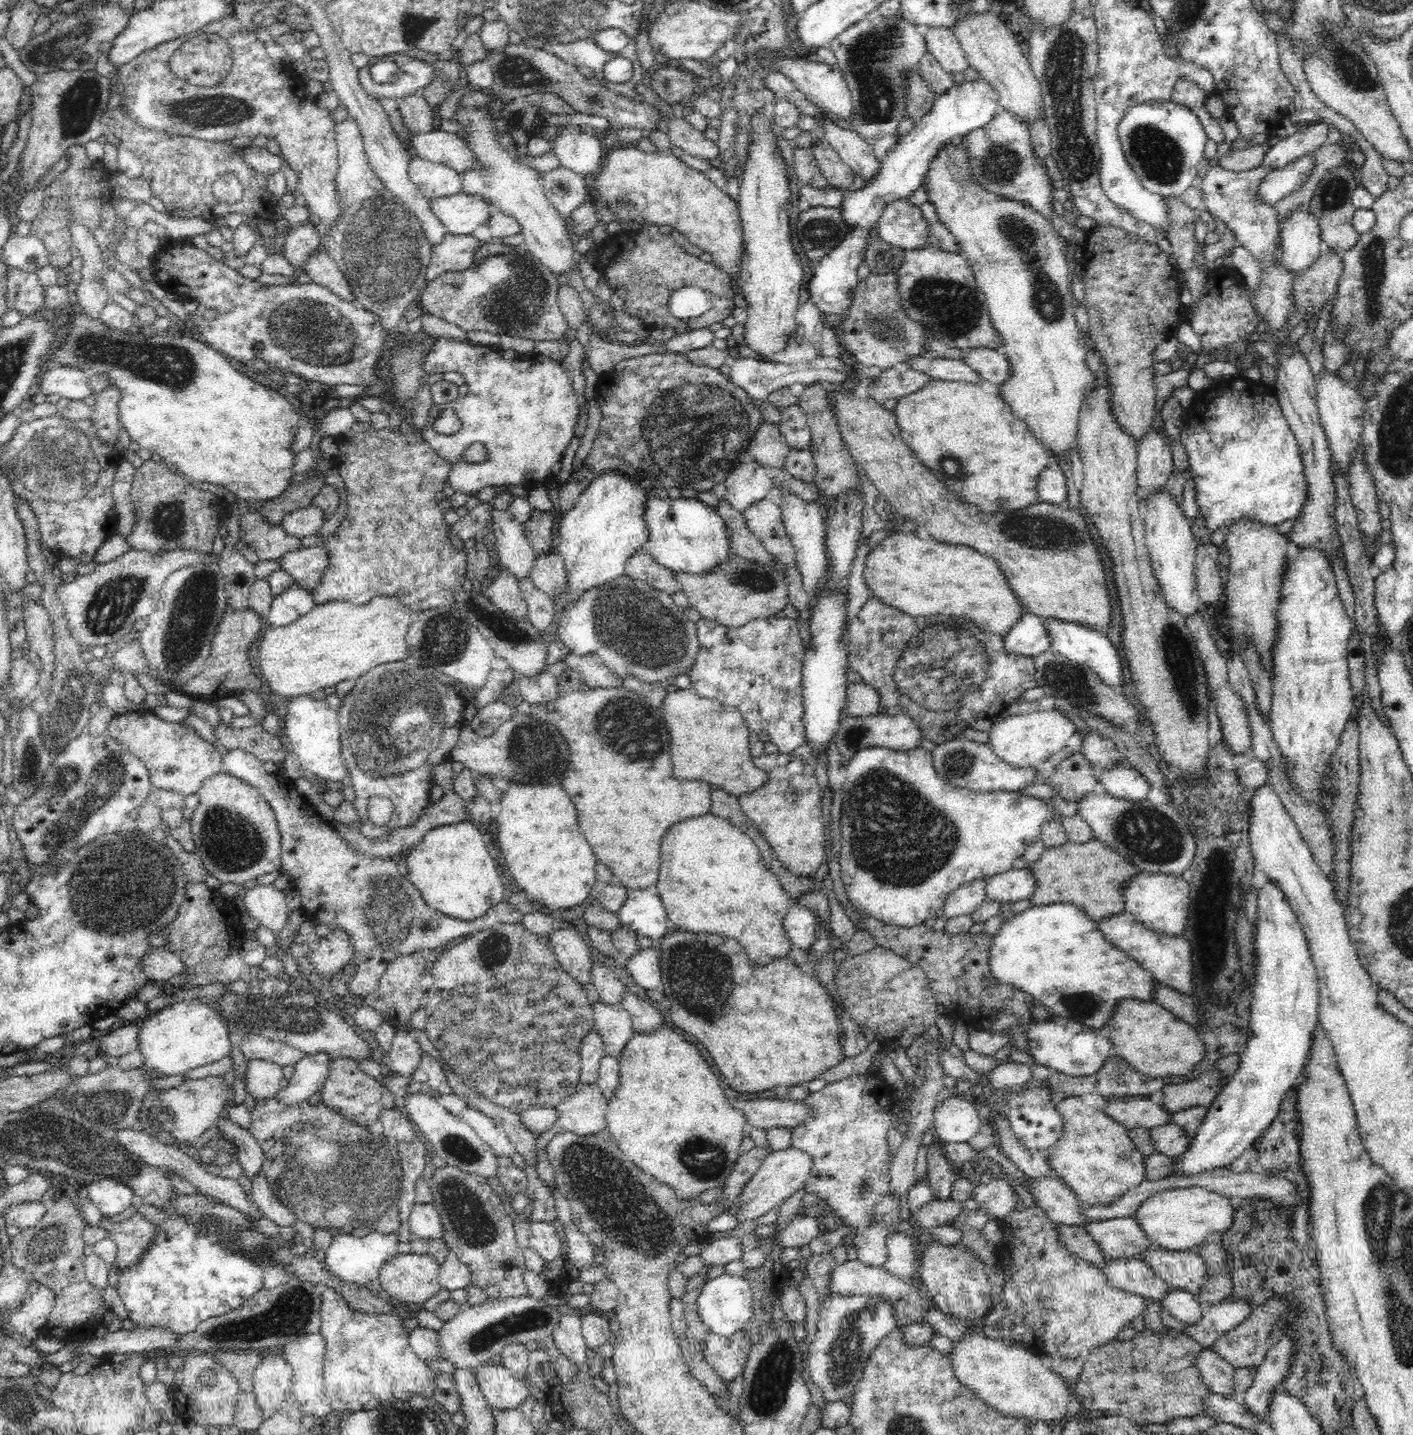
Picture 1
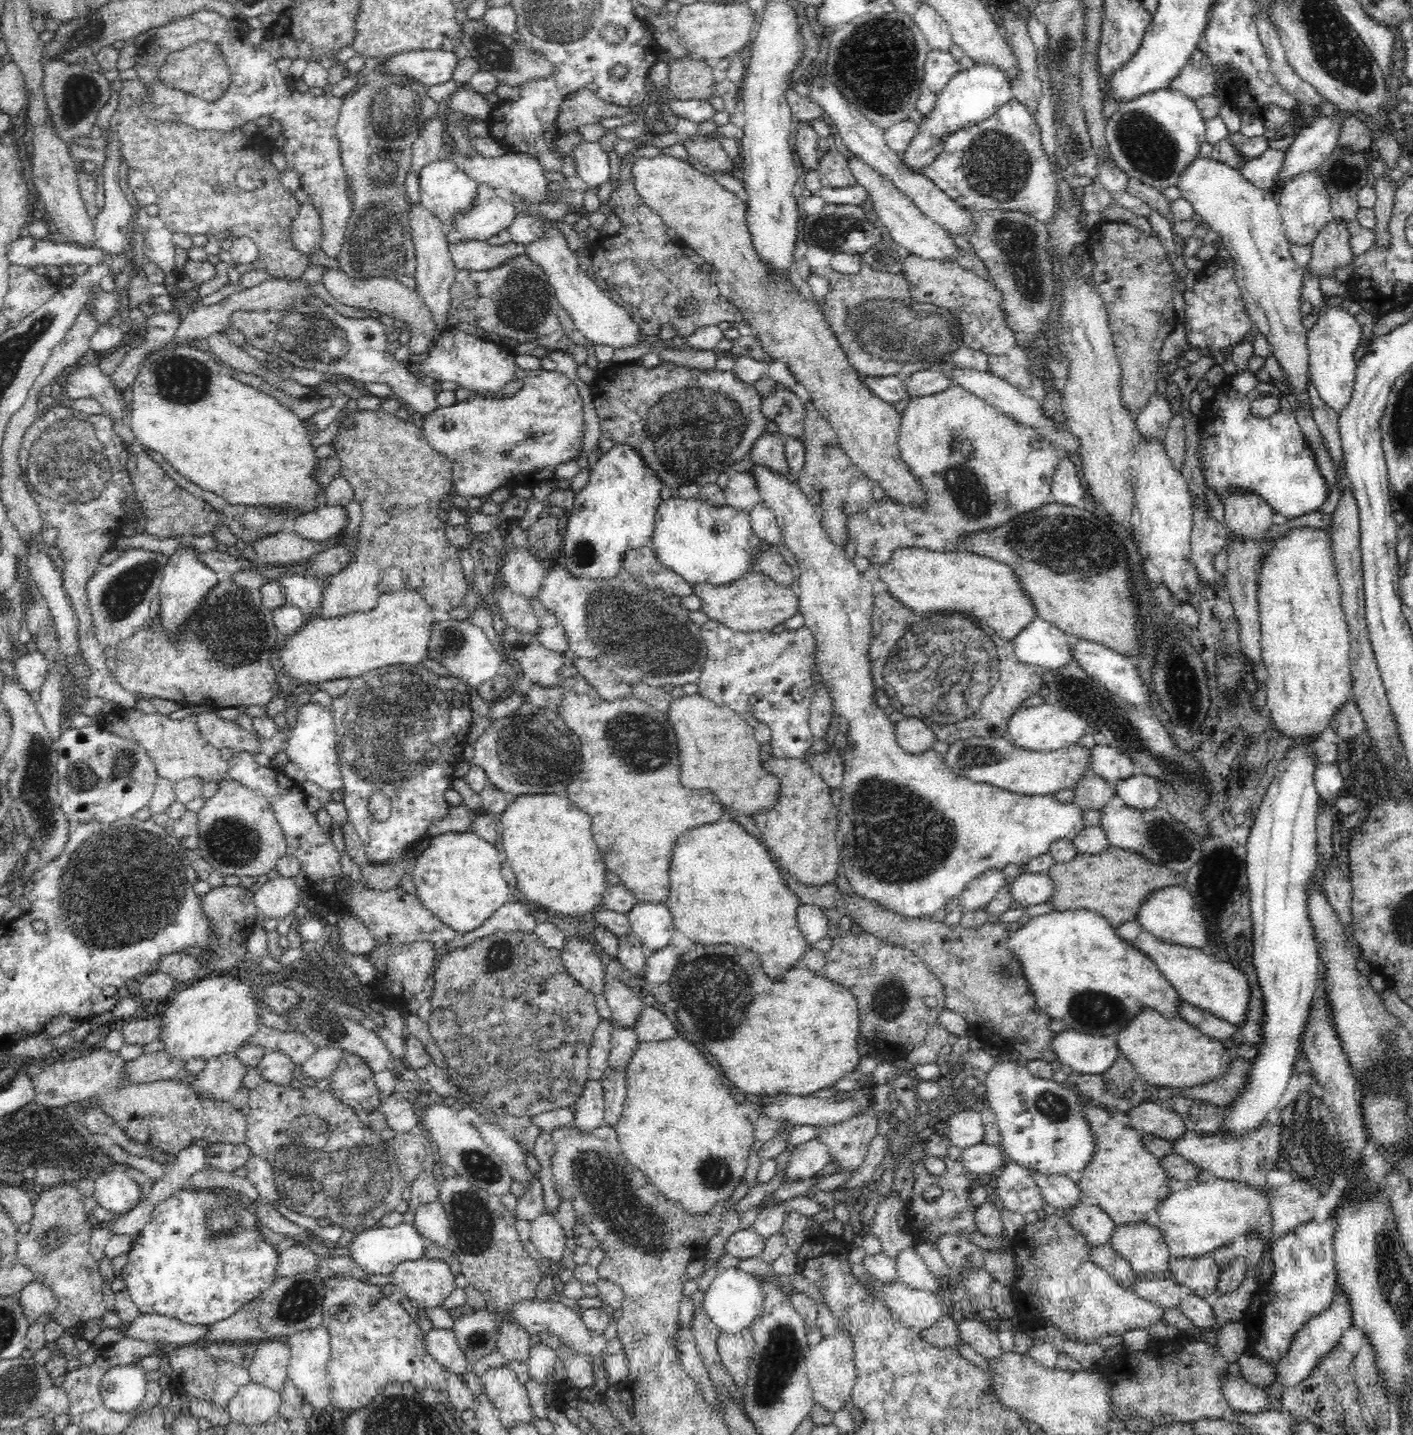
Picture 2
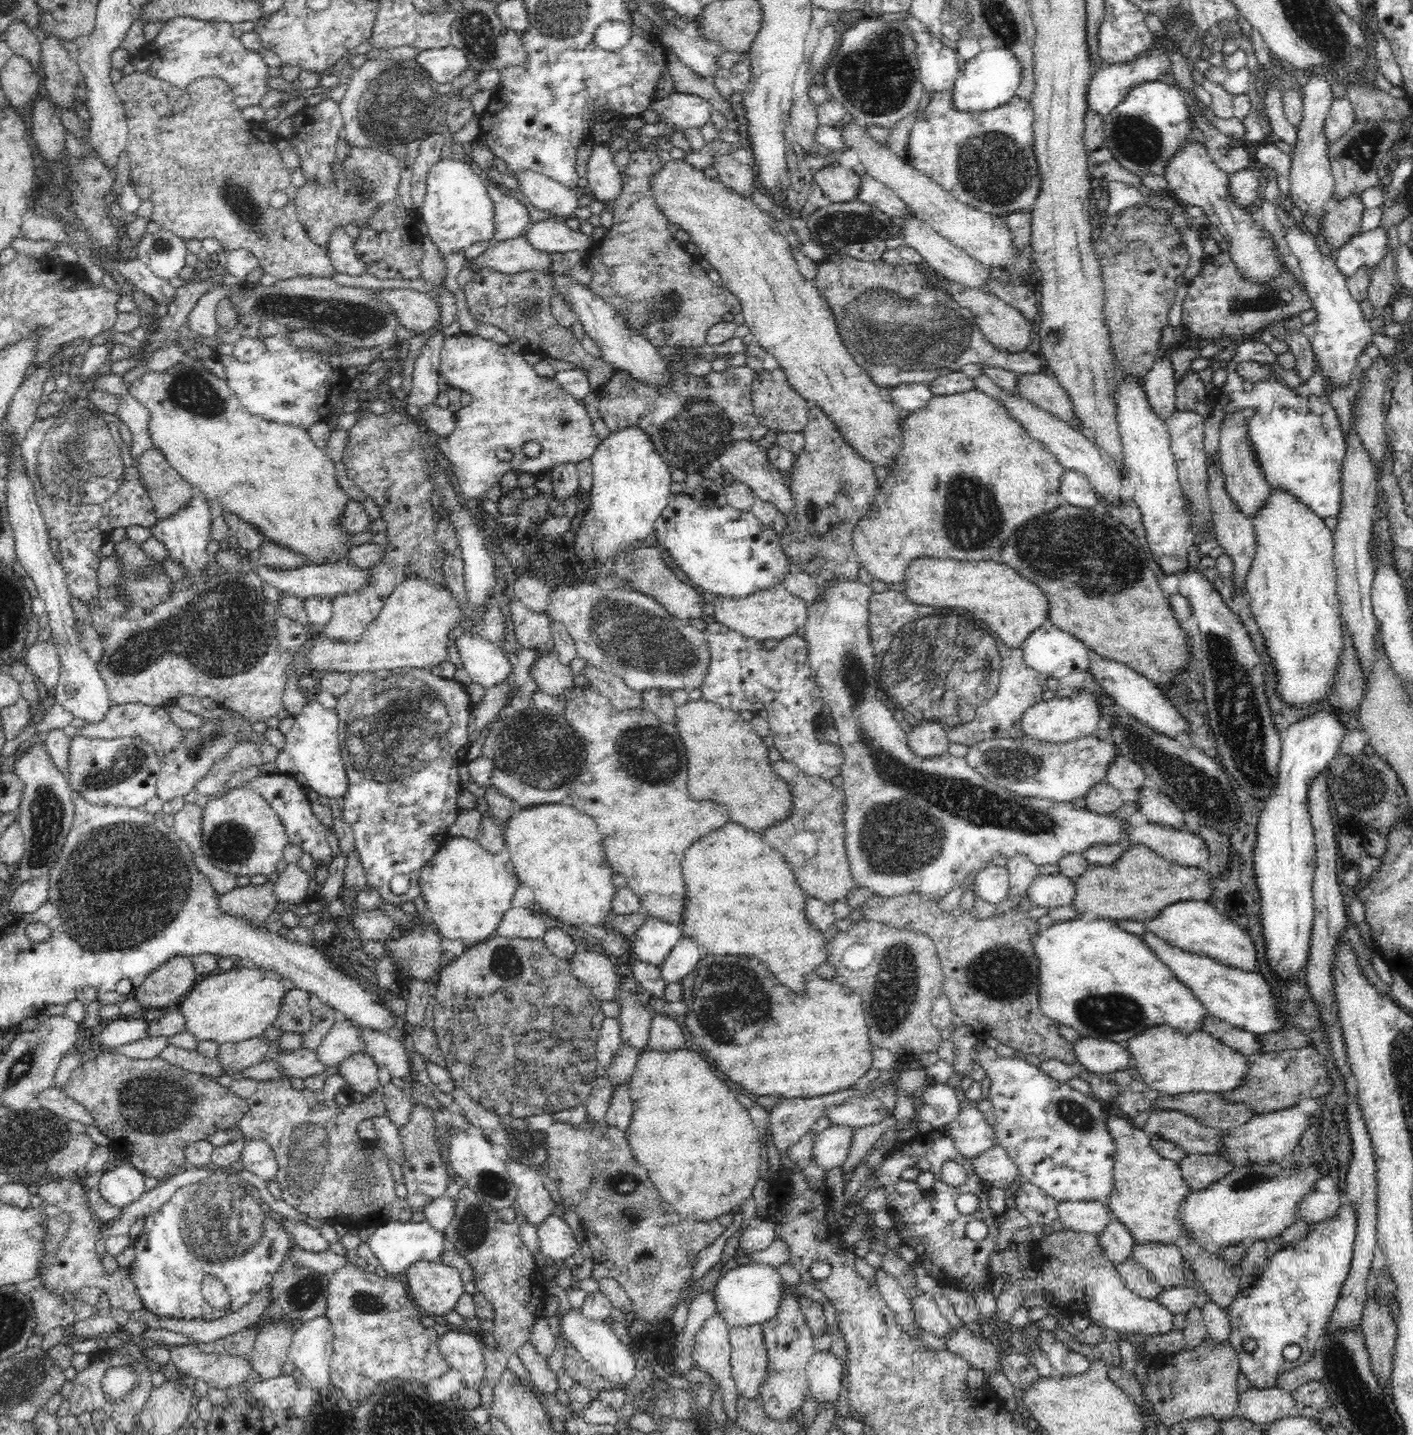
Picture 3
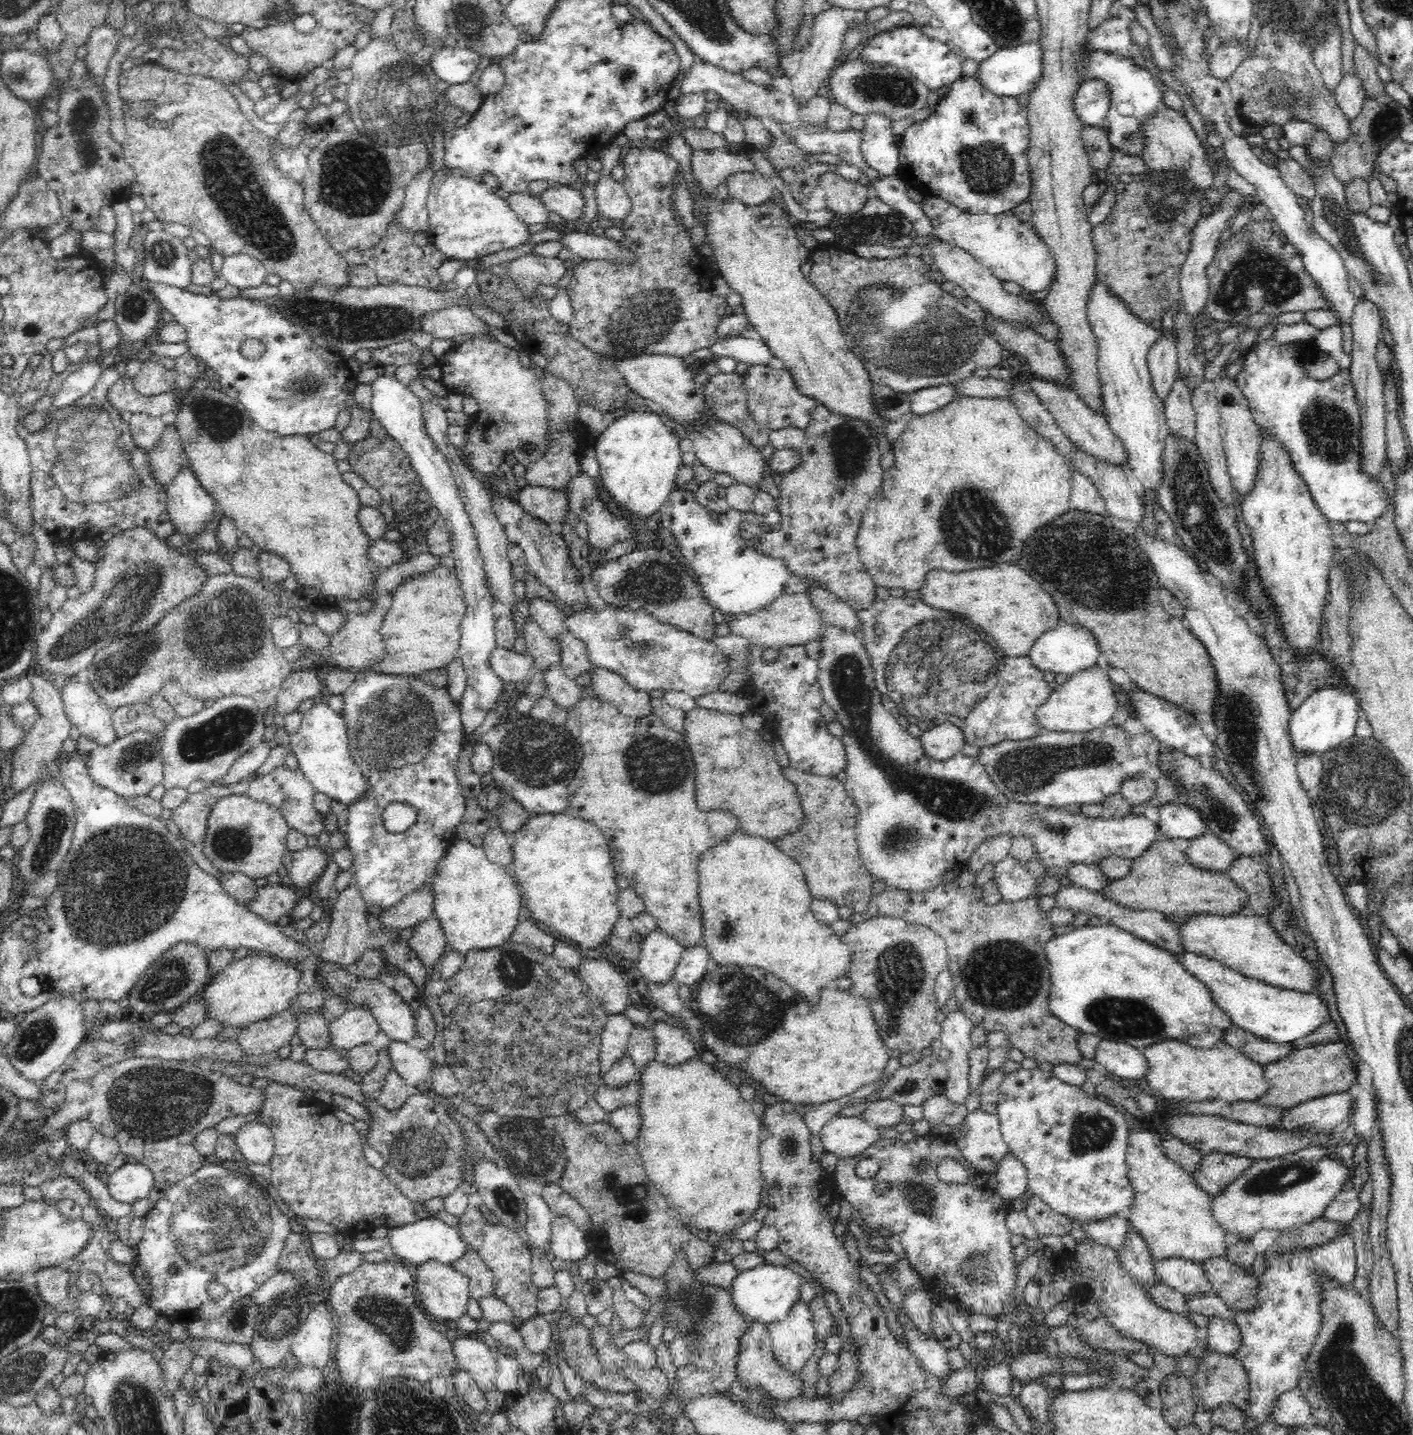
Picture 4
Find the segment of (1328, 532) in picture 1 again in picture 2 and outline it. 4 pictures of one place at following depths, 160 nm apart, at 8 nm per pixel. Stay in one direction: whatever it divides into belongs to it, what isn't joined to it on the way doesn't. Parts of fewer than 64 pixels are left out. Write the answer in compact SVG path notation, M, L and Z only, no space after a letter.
M1196 157L1180 172L1180 178L1176 180L1176 187L1184 199L1192 203L1198 220L1204 220L1210 224L1212 232L1222 236L1222 246L1231 254L1235 265L1235 276L1241 290L1241 297L1247 307L1247 313L1255 322L1258 331L1270 344L1271 354L1277 361L1286 376L1286 386L1289 397L1294 396L1297 402L1301 402L1306 410L1311 410L1310 399L1306 396L1306 384L1309 374L1309 354L1307 347L1308 333L1303 327L1303 317L1300 313L1300 301L1302 292L1302 279L1305 270L1300 268L1292 254L1291 244L1286 238L1283 222L1278 210L1278 204L1274 201L1276 196L1269 189L1261 189L1249 183L1238 169L1234 169L1222 162L1216 162L1212 158Z

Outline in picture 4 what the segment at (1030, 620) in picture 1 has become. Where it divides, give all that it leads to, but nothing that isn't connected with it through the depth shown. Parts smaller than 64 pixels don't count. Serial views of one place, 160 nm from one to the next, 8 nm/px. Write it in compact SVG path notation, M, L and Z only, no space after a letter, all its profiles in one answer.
M1059 622L1054 628L1039 636L1028 651L1032 666L1043 672L1054 672L1054 674L1076 674L1080 670L1086 670L1092 666L1101 650L1097 638L1091 630L1079 624L1066 624Z

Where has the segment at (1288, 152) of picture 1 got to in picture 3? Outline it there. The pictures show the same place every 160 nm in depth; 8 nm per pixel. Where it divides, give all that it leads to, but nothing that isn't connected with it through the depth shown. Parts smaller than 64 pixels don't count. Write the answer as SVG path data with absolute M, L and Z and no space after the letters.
M1247 168L1230 175L1228 193L1234 203L1242 207L1250 206L1262 197L1267 169Z

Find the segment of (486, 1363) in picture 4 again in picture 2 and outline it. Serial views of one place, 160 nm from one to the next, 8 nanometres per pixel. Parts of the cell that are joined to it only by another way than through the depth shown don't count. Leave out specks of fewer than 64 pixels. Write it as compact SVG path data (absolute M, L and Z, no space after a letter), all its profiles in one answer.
M433 1328L425 1332L424 1348L432 1358L436 1359L449 1372L471 1374L472 1362L458 1346L453 1329Z

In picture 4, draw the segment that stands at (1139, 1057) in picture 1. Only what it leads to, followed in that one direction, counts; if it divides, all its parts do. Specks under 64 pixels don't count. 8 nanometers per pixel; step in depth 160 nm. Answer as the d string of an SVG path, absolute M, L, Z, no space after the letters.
M1163 1040L1154 1045L1142 1048L1143 1055L1148 1063L1147 1075L1144 1081L1154 1092L1158 1092L1164 1098L1184 1102L1222 1100L1228 1102L1255 1101L1266 1096L1268 1090L1272 1090L1272 1083L1264 1079L1263 1065L1247 1056L1241 1050L1220 1041L1211 1049L1197 1049L1196 1047L1177 1040Z

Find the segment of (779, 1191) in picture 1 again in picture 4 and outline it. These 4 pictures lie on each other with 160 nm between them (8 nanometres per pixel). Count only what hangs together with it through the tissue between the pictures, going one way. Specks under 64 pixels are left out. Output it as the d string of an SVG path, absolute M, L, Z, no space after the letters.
M859 1116L831 1118L819 1134L824 1150L838 1158L863 1153L871 1144L882 1138L882 1130Z

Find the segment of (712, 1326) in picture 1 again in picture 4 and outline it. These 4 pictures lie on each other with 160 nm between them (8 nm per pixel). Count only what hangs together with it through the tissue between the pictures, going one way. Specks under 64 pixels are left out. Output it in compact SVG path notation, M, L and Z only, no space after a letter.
M760 1264L756 1268L739 1272L729 1286L732 1304L747 1318L747 1322L769 1325L786 1318L792 1306L799 1299L799 1286L802 1278L798 1273L792 1272L790 1267L776 1266L774 1264Z

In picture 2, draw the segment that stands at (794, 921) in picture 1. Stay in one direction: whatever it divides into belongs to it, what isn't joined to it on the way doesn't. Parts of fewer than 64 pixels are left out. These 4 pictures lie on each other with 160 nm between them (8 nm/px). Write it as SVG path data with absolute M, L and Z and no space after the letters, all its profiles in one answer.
M803 904L797 910L797 925L803 934L804 941L814 946L816 942L827 936L828 926L831 924L824 908L812 904Z

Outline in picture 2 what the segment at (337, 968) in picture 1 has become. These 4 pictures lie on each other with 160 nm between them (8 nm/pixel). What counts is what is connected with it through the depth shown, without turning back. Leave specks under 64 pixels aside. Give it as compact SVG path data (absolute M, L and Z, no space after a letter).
M343 914L337 922L340 946L348 954L366 955L376 946L372 933L353 914Z

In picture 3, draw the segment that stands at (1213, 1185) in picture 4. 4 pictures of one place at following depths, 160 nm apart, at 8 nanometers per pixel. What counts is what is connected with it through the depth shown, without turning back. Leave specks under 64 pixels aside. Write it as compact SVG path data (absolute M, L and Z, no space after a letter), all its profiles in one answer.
M1188 1153L1179 1163L1183 1180L1187 1182L1192 1191L1207 1189L1230 1174L1234 1166L1218 1154L1190 1154Z

